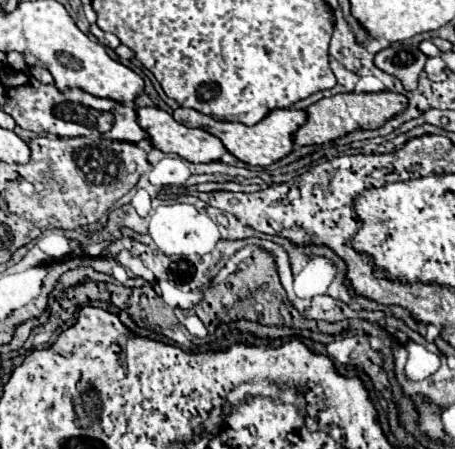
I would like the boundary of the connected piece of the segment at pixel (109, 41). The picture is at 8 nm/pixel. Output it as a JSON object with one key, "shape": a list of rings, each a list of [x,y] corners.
{"shape":[[[96,23],[90,25],[90,31],[105,47],[116,49],[116,47],[121,44],[120,40],[114,34],[105,33],[98,29],[98,25]]]}

